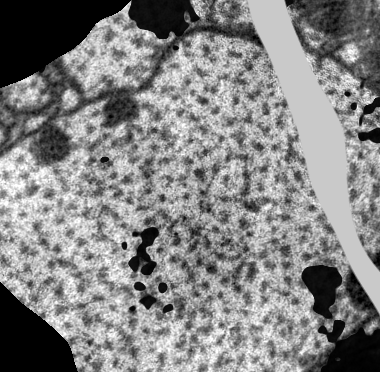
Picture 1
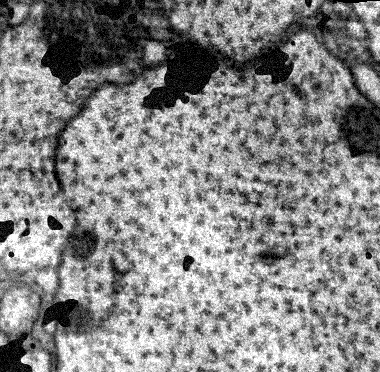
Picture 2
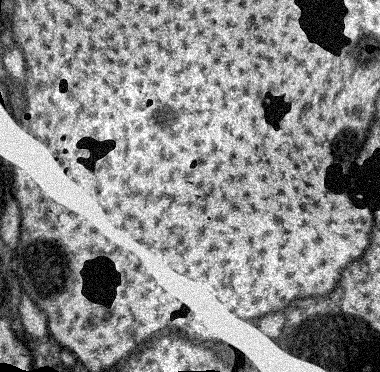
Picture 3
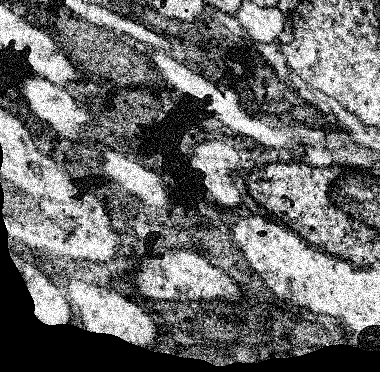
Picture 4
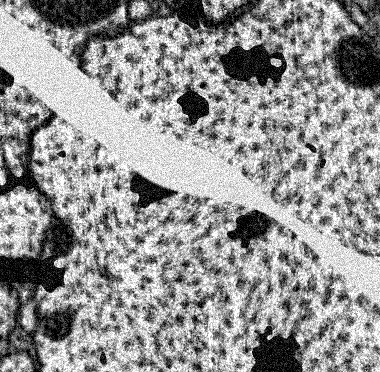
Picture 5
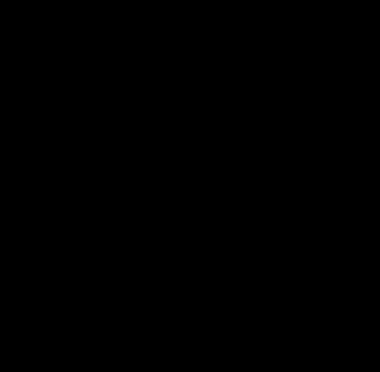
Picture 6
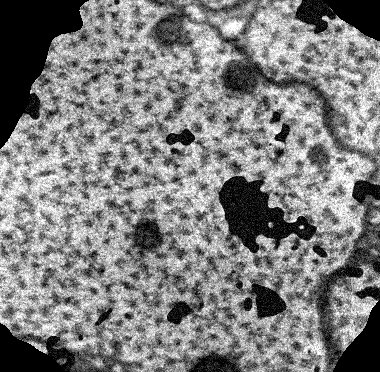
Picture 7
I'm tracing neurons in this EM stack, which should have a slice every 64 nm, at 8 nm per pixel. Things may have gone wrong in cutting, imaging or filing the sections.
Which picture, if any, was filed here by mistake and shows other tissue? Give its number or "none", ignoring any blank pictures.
4

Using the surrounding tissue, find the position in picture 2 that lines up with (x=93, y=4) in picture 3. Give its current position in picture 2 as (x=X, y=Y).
(x=348, y=365)

